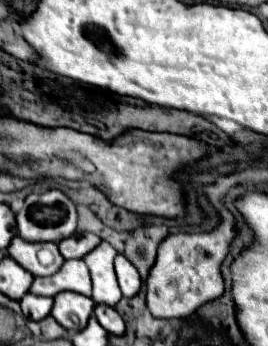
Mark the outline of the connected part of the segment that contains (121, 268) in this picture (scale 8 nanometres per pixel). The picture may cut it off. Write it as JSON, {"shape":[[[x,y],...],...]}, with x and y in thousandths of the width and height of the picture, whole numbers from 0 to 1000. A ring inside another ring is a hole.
{"shape":[[[433,734],[433,751],[425,751],[425,786],[440,798],[440,821],[448,821],[448,838],[463,850],[463,861],[493,861],[515,850],[530,815],[522,815],[522,798],[515,798],[515,780],[455,740],[455,734]]]}

